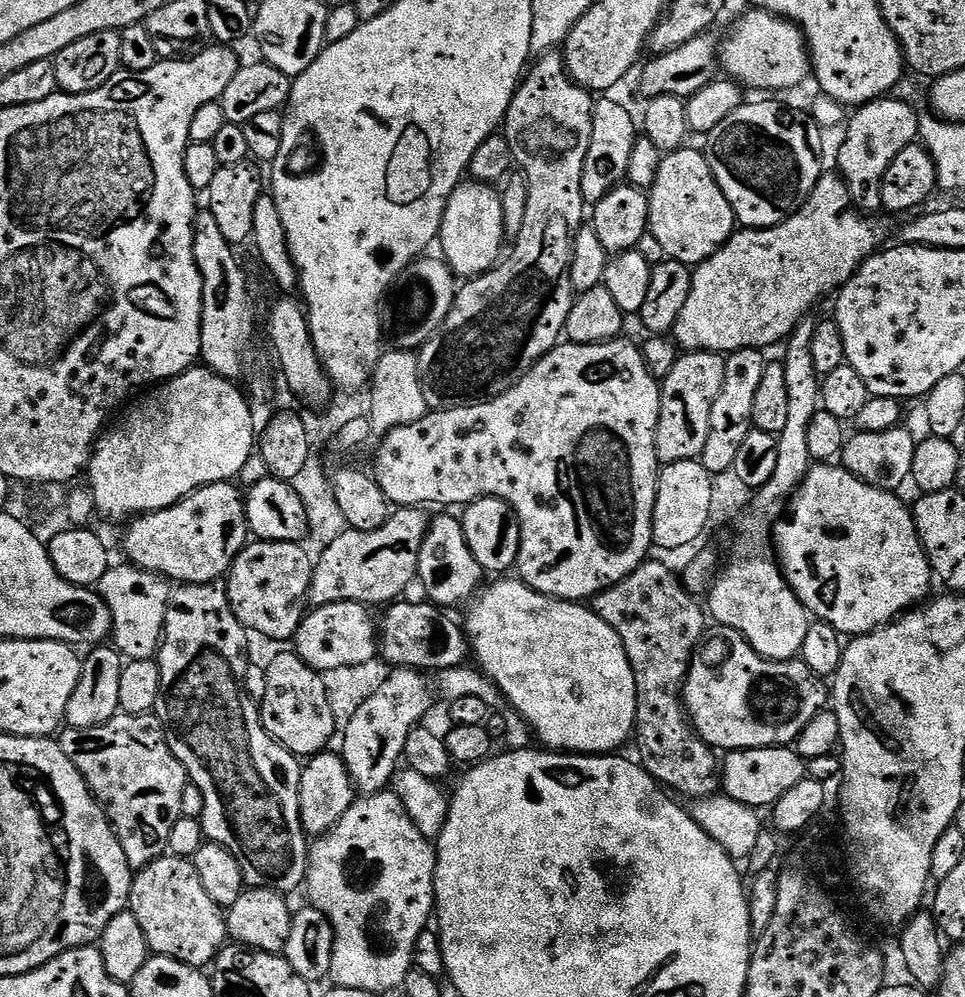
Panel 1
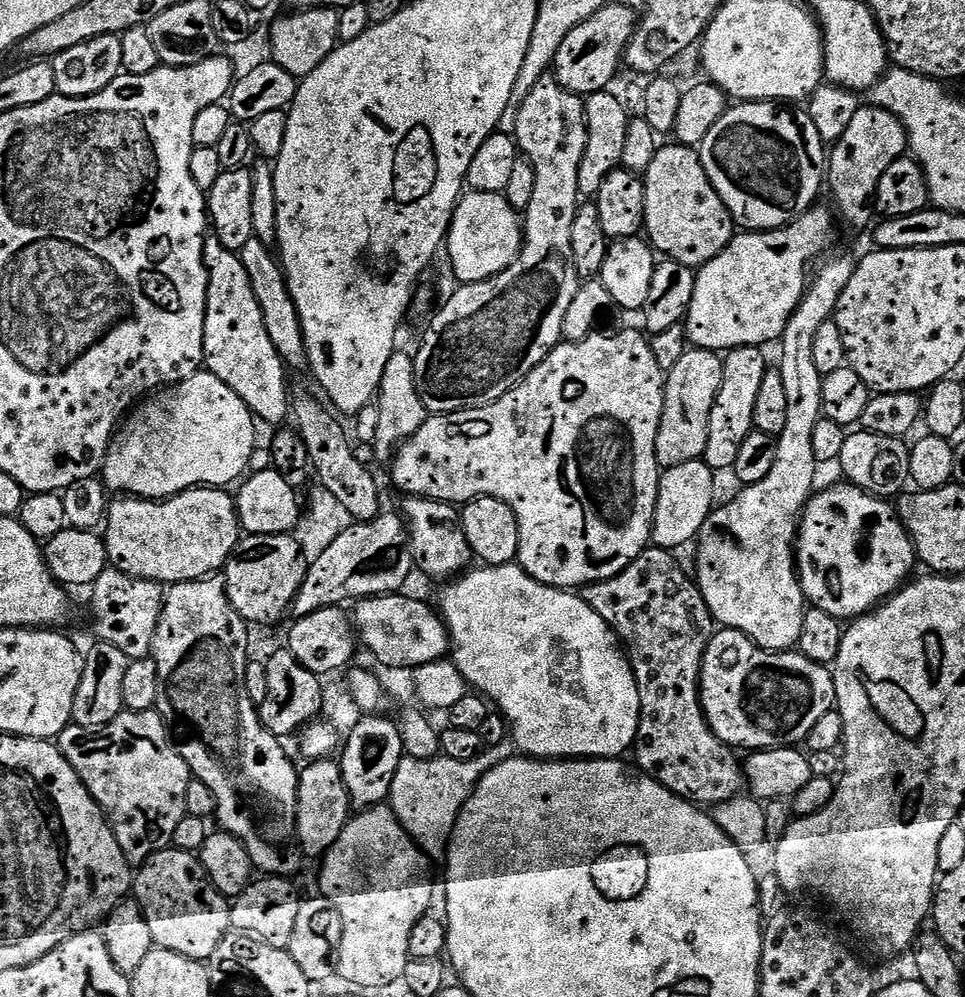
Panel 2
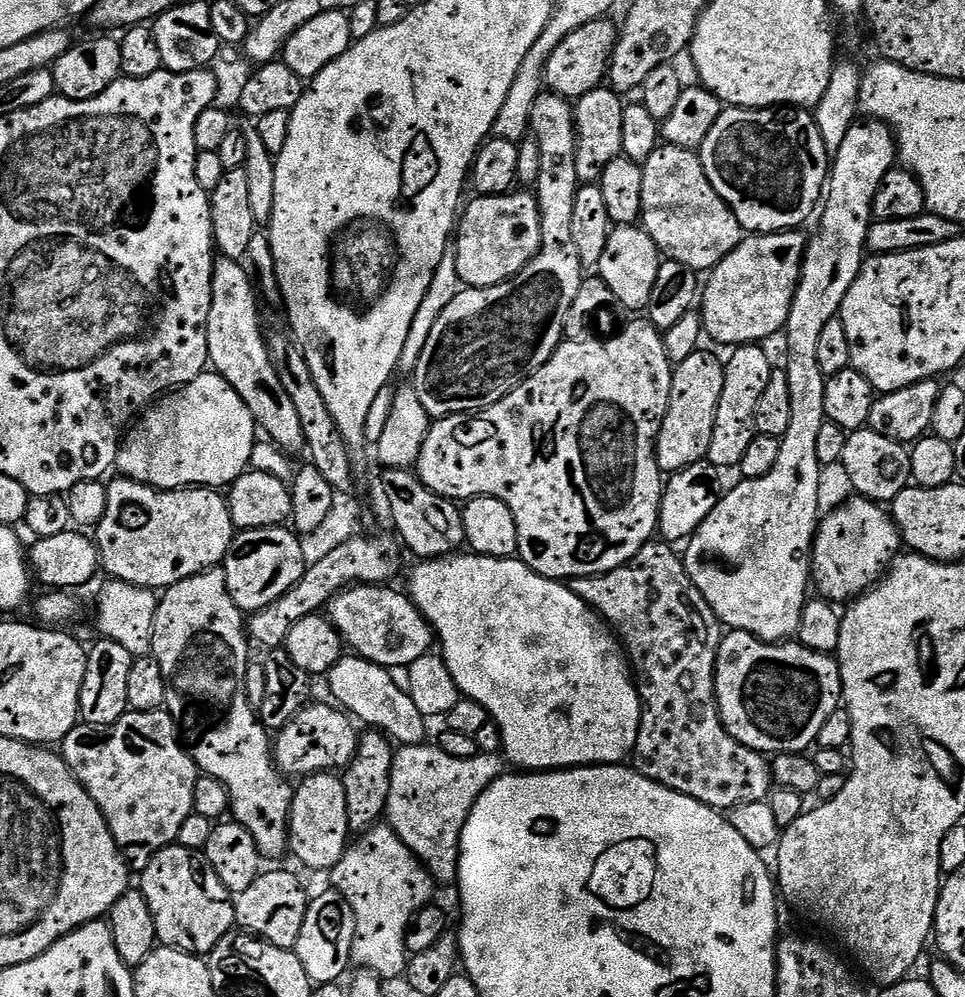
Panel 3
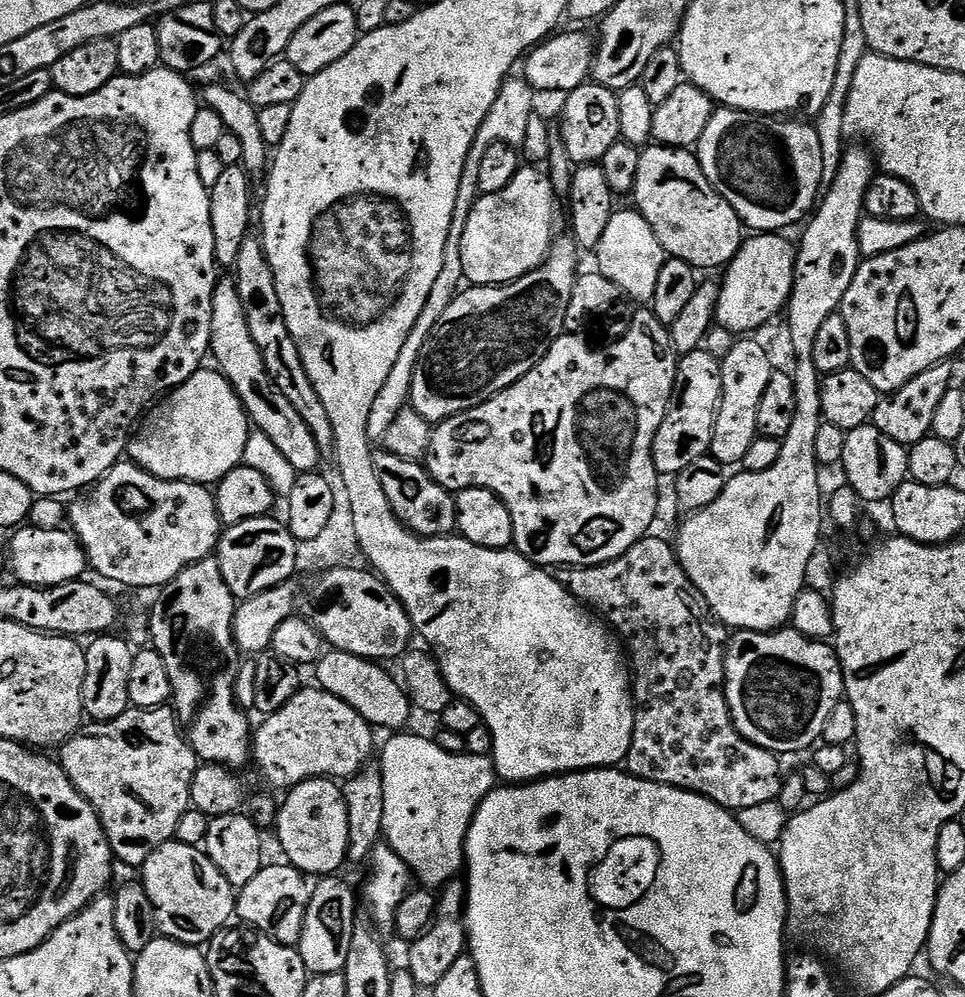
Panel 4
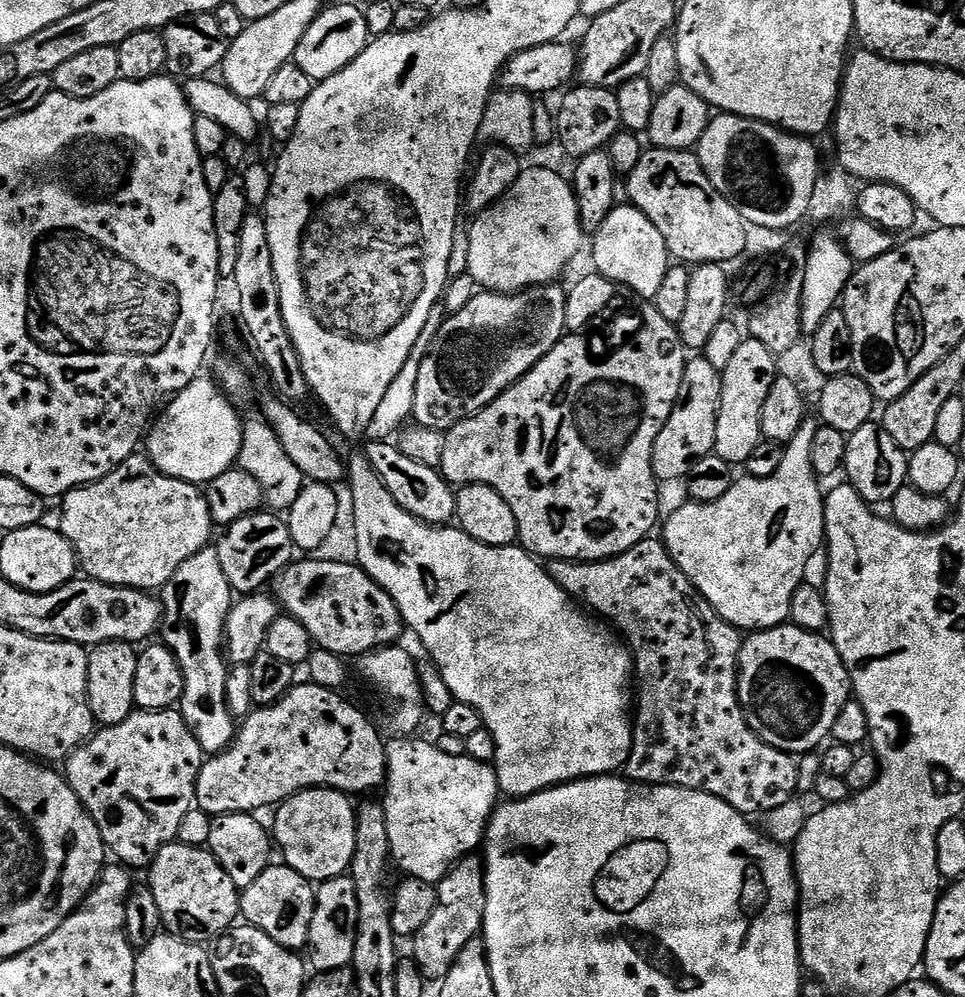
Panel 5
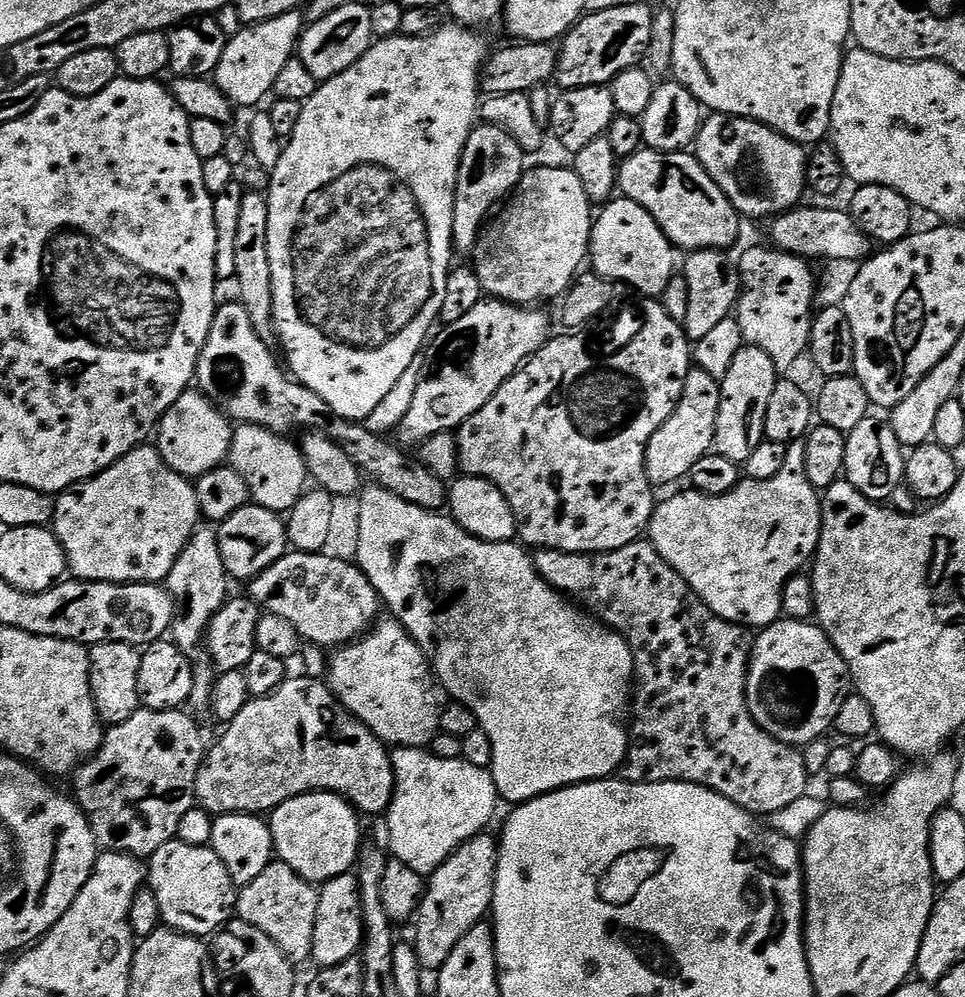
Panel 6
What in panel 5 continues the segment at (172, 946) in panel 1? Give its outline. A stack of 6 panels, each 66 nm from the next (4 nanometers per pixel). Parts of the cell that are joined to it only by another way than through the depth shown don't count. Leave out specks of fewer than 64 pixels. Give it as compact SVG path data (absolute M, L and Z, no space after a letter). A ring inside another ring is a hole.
M179 842L167 844L158 850L146 875L147 886L154 894L154 902L158 902L161 925L171 935L193 942L215 941L225 935L241 915L241 889L230 882L230 874L222 870L207 847L195 848Z

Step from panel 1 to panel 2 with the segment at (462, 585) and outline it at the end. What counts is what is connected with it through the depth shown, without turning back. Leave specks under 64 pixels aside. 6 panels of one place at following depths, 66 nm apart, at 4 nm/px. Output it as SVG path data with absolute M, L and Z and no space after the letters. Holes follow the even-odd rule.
M408 496L405 501L402 515L410 533L410 551L415 567L419 571L421 568L430 579L440 580L439 582L451 581L457 574L463 573L473 563L474 557L470 542L466 542L466 530L460 521L461 509L441 500L429 500L426 496Z

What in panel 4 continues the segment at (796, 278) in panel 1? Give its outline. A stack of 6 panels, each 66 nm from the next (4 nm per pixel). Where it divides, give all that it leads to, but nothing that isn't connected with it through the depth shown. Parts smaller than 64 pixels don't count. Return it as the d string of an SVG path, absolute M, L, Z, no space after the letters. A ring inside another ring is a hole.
M756 234L745 239L744 245L738 254L727 265L723 273L724 280L720 284L720 297L716 307L716 324L724 327L733 334L753 334L764 324L771 324L776 316L788 307L788 299L792 296L792 287L796 277L796 250L797 245L787 240L784 234Z

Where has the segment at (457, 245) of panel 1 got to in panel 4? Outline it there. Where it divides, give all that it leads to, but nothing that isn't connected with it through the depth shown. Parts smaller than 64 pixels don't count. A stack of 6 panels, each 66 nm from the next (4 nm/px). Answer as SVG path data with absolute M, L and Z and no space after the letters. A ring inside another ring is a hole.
M522 166L518 170L518 174L514 174L514 178L502 190L497 192L485 192L477 199L470 210L470 219L466 221L466 234L462 234L462 270L464 271L464 279L472 286L495 286L497 284L509 284L518 278L522 278L526 274L530 274L535 268L540 267L547 258L549 252L552 251L554 237L556 232L556 199L558 193L556 187L552 184L552 177L547 171L541 170L536 166Z

